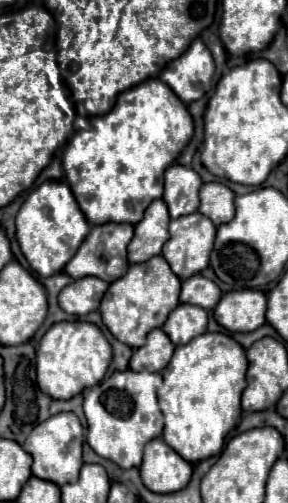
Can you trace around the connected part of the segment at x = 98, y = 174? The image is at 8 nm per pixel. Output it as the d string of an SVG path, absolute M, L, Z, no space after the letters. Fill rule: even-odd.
M158 77L118 95L114 109L88 119L90 127L68 139L62 167L66 181L92 225L106 221L136 225L146 207L162 197L162 173L188 145L194 123L188 107Z

